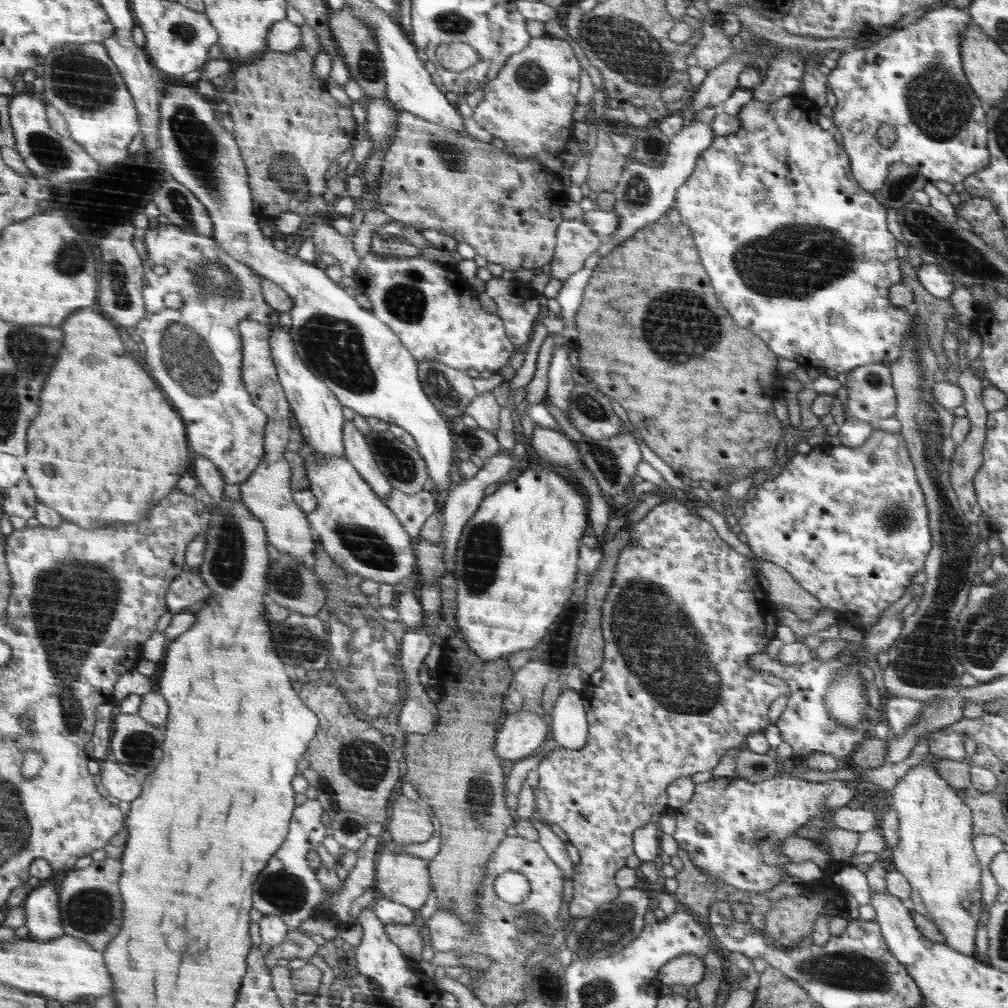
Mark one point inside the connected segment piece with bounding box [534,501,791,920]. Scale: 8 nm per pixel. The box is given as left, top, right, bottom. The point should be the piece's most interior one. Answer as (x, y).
(684, 614)

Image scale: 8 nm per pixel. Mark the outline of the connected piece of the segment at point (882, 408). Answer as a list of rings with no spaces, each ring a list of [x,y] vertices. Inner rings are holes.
[[[866,363],[863,367],[855,367],[848,371],[846,389],[848,401],[844,405],[844,416],[856,418],[873,425],[881,425],[884,420],[895,417],[898,410],[898,394],[895,393],[894,378],[890,365],[884,363]]]

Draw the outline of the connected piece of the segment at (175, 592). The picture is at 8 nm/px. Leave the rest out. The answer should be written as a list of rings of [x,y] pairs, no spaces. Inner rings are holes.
[[[187,569],[172,583],[167,601],[170,611],[175,615],[186,611],[192,604],[206,601],[212,595],[213,592],[211,592],[210,586],[205,583],[204,577],[191,573]]]

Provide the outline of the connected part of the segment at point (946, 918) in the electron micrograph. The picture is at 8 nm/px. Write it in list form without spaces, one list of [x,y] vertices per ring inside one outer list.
[[[928,753],[931,759],[926,759],[901,777],[893,788],[892,806],[899,820],[899,841],[892,848],[892,859],[889,866],[900,872],[911,887],[909,901],[910,910],[931,920],[940,933],[946,937],[946,945],[965,955],[974,952],[974,934],[982,914],[982,894],[980,894],[980,864],[972,850],[972,818],[970,808],[962,804],[956,796],[956,790],[939,775],[935,768],[937,756]]]

